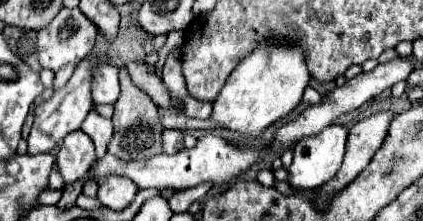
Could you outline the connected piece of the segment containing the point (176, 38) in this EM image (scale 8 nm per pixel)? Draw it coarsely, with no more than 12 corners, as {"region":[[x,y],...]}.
{"region":[[184,32],[168,34],[155,64],[161,70],[168,54],[184,43]]}

